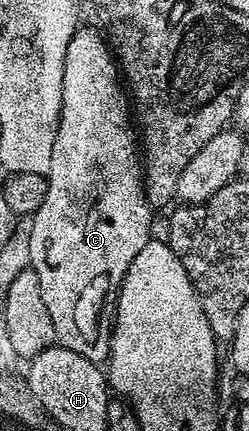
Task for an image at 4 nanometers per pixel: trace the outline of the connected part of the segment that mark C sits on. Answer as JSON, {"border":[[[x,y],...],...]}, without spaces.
{"border":[[[79,26],[72,41],[68,41],[62,116],[52,149],[52,165],[46,176],[44,201],[29,220],[30,236],[25,236],[24,242],[30,255],[29,270],[40,277],[40,297],[44,297],[44,305],[48,305],[57,346],[72,349],[72,353],[80,353],[80,357],[102,365],[110,357],[110,332],[114,330],[118,291],[132,261],[136,261],[136,253],[152,239],[152,208],[146,201],[144,167],[140,162],[128,95],[120,82],[120,68],[101,30],[91,27]]]}

